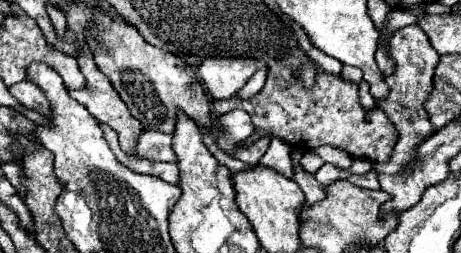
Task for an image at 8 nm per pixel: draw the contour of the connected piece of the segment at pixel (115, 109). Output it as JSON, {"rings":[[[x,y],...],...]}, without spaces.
{"rings":[[[86,43],[80,45],[78,67],[80,67],[80,71],[84,73],[86,85],[84,85],[82,89],[78,89],[78,91],[68,91],[68,93],[70,93],[78,103],[82,103],[82,105],[94,115],[94,119],[96,119],[98,123],[104,123],[104,125],[112,127],[112,129],[118,133],[118,137],[120,137],[120,147],[122,147],[126,153],[134,155],[132,145],[136,145],[136,133],[140,133],[142,125],[140,125],[140,121],[136,121],[136,119],[128,113],[128,107],[124,105],[124,101],[120,101],[116,89],[112,89],[112,83],[108,81],[108,77],[104,77],[104,73],[100,73],[100,69],[96,69],[96,63],[92,61],[92,51],[88,49]]]}

